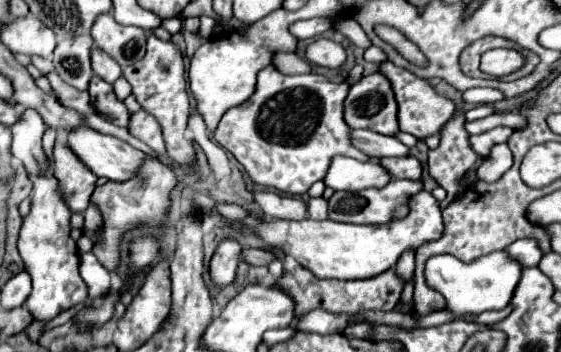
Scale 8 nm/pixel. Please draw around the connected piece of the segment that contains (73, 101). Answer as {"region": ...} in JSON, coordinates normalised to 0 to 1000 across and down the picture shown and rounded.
{"region":[[[87,205],[87,210],[84,210],[84,227],[87,227],[91,250],[94,250],[98,278],[102,278],[112,301],[130,307],[130,313],[137,313],[137,318],[141,318],[141,313],[166,313],[155,261],[144,261],[144,256],[130,250],[130,244],[116,239],[98,205]]]}

